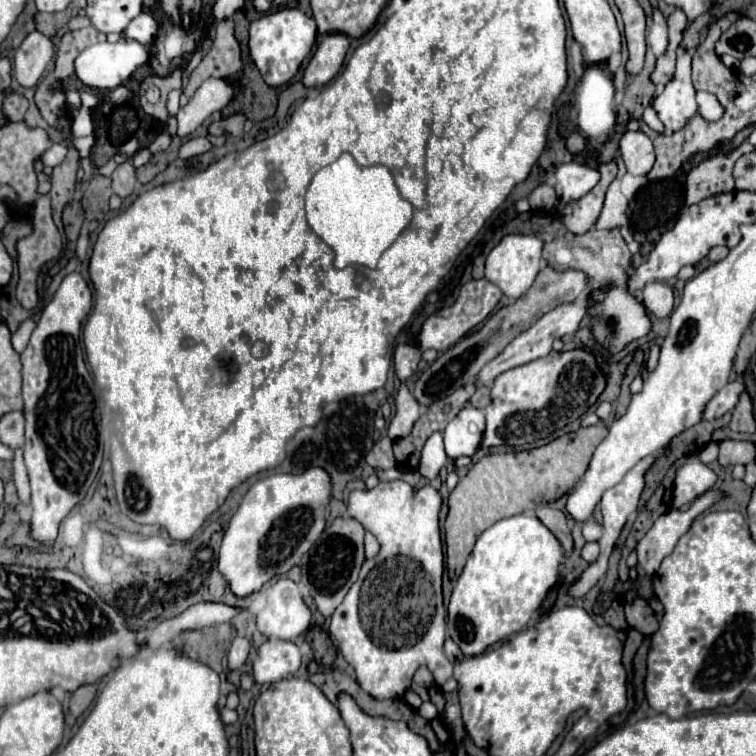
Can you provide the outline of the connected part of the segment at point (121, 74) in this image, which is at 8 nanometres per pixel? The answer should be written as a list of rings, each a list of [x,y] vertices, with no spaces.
[[[119,40],[119,42],[99,42],[93,44],[89,48],[85,48],[77,60],[75,60],[75,74],[77,78],[89,86],[89,88],[97,88],[97,90],[111,90],[115,86],[121,86],[139,66],[147,64],[151,58],[151,50],[149,46],[137,42],[137,40]]]

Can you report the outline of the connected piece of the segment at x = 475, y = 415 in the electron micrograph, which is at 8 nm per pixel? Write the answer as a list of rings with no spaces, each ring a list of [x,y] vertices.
[[[465,406],[443,430],[445,452],[451,460],[473,456],[479,448],[485,430],[485,414],[475,406]]]

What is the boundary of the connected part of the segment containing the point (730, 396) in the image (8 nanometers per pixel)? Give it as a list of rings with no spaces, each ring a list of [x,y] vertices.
[[[733,380],[729,382],[727,386],[723,386],[705,406],[703,410],[703,420],[715,420],[715,418],[721,418],[725,412],[729,412],[737,400],[739,400],[739,394],[743,392],[743,382],[741,380]]]

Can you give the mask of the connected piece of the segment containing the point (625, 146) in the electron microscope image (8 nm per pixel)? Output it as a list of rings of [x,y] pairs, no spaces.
[[[625,132],[619,146],[629,174],[647,176],[651,172],[655,164],[655,150],[643,132]]]

